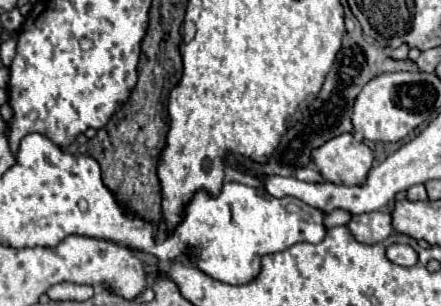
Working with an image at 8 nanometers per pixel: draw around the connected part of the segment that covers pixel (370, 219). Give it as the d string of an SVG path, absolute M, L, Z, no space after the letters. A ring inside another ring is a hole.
M371 212L371 214L353 216L347 226L349 226L351 234L359 242L365 242L365 244L383 242L393 232L391 214L389 212Z

